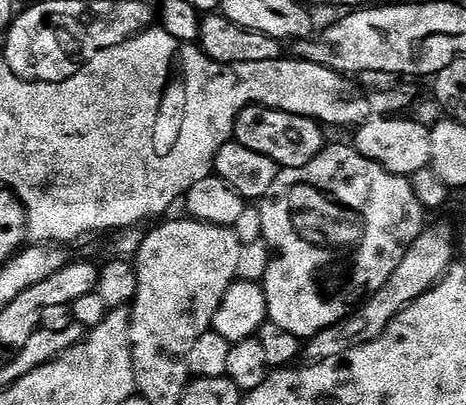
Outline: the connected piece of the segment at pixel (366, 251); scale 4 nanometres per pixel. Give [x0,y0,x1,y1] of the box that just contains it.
[259,143,427,339]

